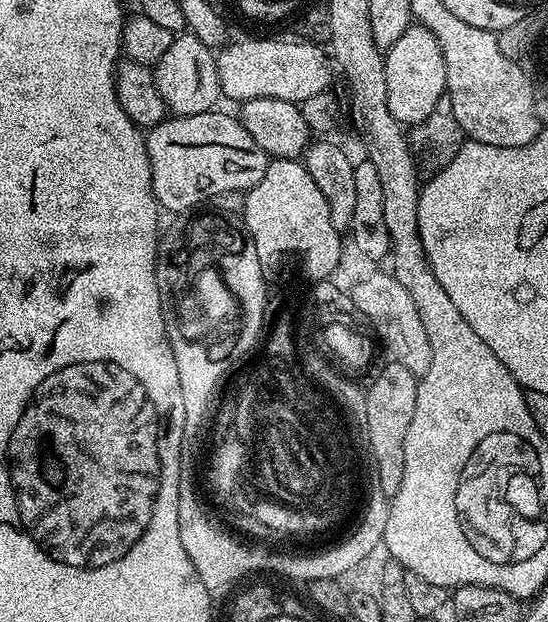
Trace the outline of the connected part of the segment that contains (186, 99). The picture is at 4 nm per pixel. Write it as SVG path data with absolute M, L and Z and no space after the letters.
M181 33L174 38L171 49L153 67L153 76L166 108L174 116L212 111L218 106L217 99L222 98L217 56L192 33Z

